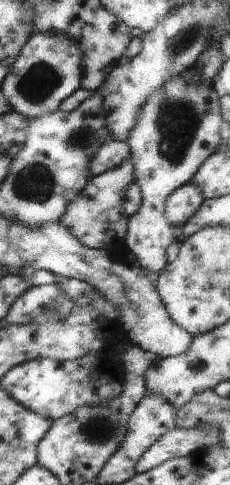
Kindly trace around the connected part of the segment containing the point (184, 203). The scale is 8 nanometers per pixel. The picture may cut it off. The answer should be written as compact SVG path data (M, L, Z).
M188 183L179 186L167 198L166 220L172 226L184 226L196 214L203 200L202 193L196 185Z

